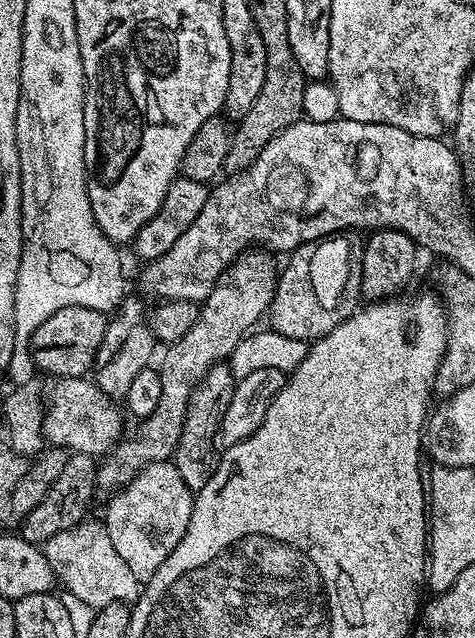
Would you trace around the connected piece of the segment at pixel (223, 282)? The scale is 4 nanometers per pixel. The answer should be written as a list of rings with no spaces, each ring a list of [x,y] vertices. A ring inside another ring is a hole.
[[[250,248],[245,253],[240,254],[223,272],[223,276],[219,276],[215,288],[211,288],[211,292],[206,296],[205,301],[200,303],[195,324],[191,324],[191,328],[178,342],[168,343],[166,350],[169,351],[162,356],[161,363],[159,363],[161,379],[163,380],[159,405],[156,406],[155,412],[151,412],[149,418],[144,419],[138,425],[141,427],[138,428],[133,442],[129,439],[129,436],[122,437],[121,441],[116,443],[113,449],[100,459],[97,467],[98,491],[116,492],[122,486],[127,485],[143,467],[150,466],[153,462],[167,462],[172,459],[173,454],[177,451],[179,436],[183,430],[183,420],[187,412],[187,404],[191,400],[191,392],[200,384],[206,372],[211,367],[224,363],[239,344],[239,340],[260,323],[257,322],[260,318],[262,321],[266,317],[269,306],[273,302],[273,293],[277,290],[279,277],[278,263],[273,263],[272,257],[274,258],[274,255],[265,248]]]

